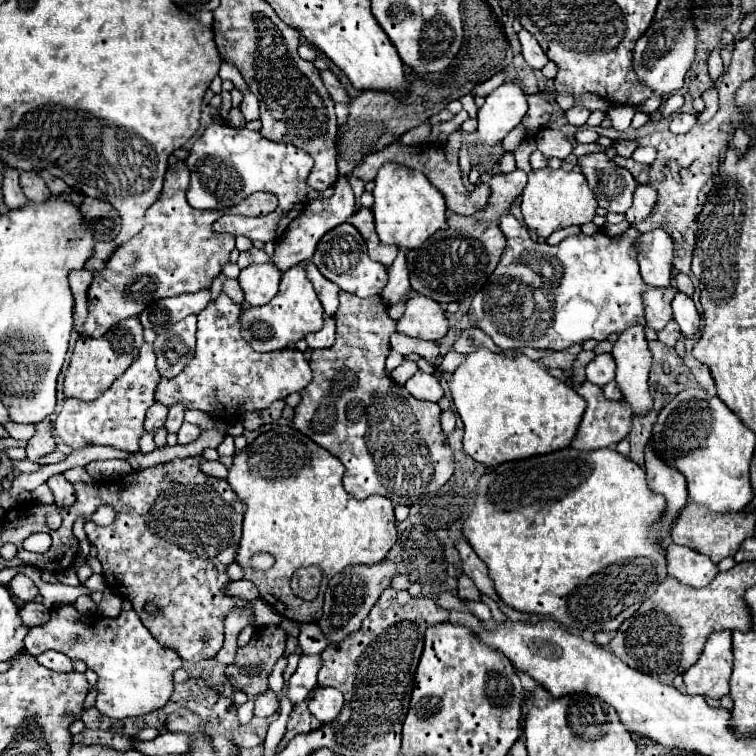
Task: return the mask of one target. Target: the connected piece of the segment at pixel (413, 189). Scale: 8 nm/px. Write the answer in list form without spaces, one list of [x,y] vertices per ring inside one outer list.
[[[388,162],[378,170],[374,178],[374,220],[376,232],[384,244],[394,244],[398,248],[418,248],[434,232],[446,228],[446,202],[442,192],[438,192],[424,174],[410,170],[406,166]]]

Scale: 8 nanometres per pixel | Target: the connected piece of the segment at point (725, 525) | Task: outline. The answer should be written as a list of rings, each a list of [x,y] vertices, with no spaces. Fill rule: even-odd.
[[[688,502],[682,510],[682,516],[672,526],[672,542],[680,546],[698,548],[704,556],[708,556],[712,562],[720,562],[726,556],[734,556],[740,548],[740,544],[746,538],[754,536],[754,512],[730,512],[726,516],[716,516],[712,512],[704,512],[702,508],[696,508],[696,504]]]

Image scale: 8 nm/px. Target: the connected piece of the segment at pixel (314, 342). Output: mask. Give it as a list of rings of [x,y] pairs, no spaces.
[[[326,318],[322,330],[308,334],[304,340],[306,340],[306,344],[308,344],[312,350],[316,350],[316,348],[328,348],[328,346],[334,344],[334,332],[336,332],[334,318]]]

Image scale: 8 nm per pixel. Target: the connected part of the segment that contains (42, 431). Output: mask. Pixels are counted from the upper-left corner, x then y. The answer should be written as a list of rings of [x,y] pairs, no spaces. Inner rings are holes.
[[[46,418],[44,422],[36,424],[36,436],[30,438],[30,442],[28,442],[28,446],[26,446],[28,460],[36,462],[36,460],[40,460],[42,456],[46,456],[46,454],[50,454],[50,452],[56,450],[56,442],[54,442],[54,438],[50,436],[50,430],[52,430],[52,426],[50,426],[50,420],[48,420],[48,418]]]

